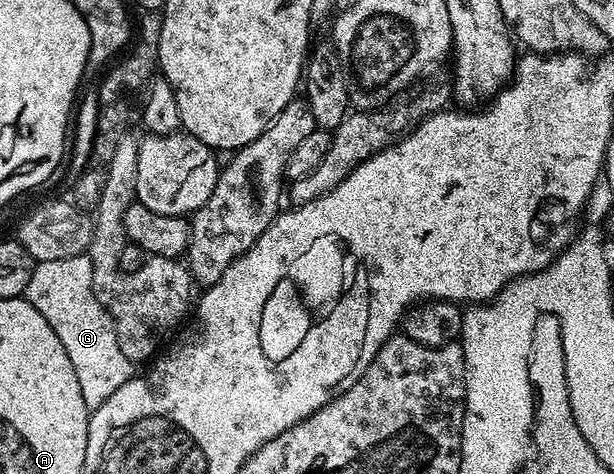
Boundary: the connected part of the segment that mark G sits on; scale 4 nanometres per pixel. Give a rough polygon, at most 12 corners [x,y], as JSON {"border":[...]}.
{"border":[[86,253],[38,262],[25,299],[88,411],[133,376]]}

